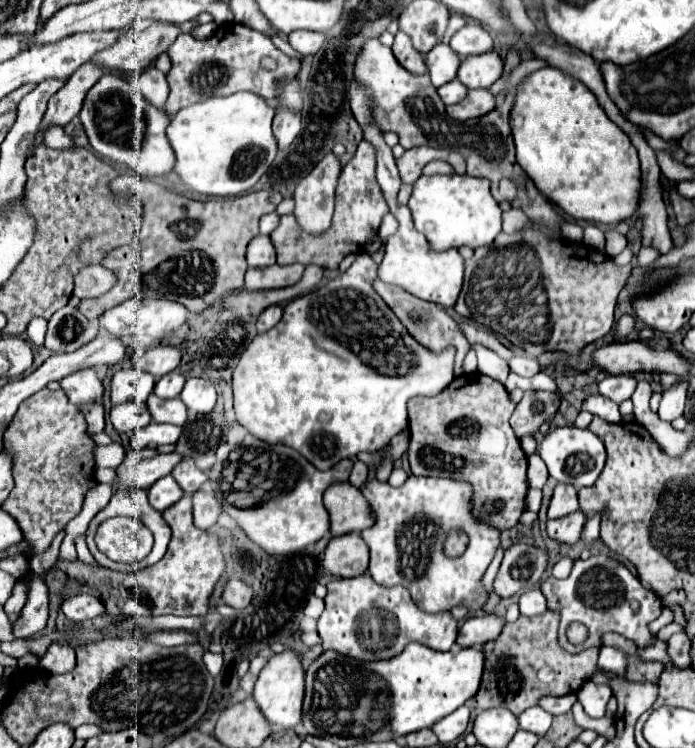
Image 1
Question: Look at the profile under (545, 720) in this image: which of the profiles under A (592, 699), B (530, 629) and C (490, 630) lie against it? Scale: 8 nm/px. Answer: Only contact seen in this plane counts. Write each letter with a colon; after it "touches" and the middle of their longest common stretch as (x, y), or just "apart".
A: apart
B: touches (526, 709)
C: apart

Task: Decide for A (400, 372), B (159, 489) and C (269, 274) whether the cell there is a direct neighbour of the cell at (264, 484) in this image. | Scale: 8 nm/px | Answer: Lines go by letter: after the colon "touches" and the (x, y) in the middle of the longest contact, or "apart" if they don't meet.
A: touches (299, 453)
B: apart
C: apart

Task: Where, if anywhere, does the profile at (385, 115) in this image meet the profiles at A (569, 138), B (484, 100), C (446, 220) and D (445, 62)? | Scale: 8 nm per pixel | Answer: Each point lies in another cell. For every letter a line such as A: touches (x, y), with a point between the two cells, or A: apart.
A: touches (517, 160)
B: touches (470, 119)
C: touches (489, 181)
D: touches (431, 80)

